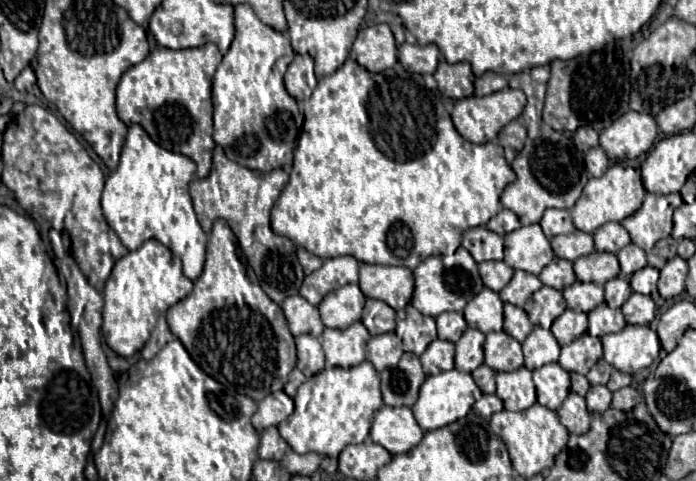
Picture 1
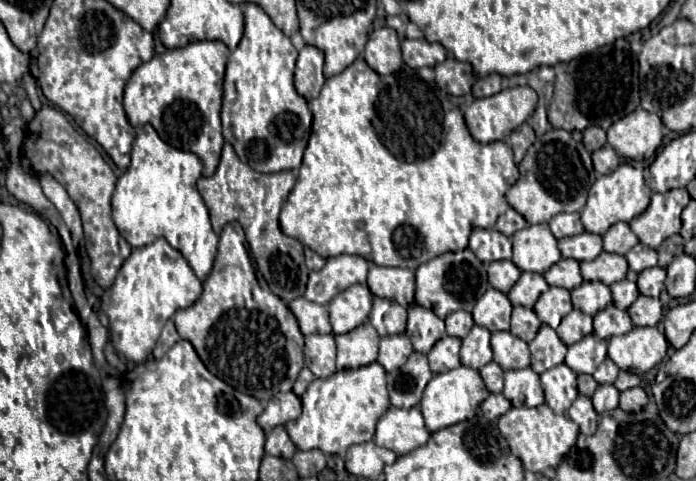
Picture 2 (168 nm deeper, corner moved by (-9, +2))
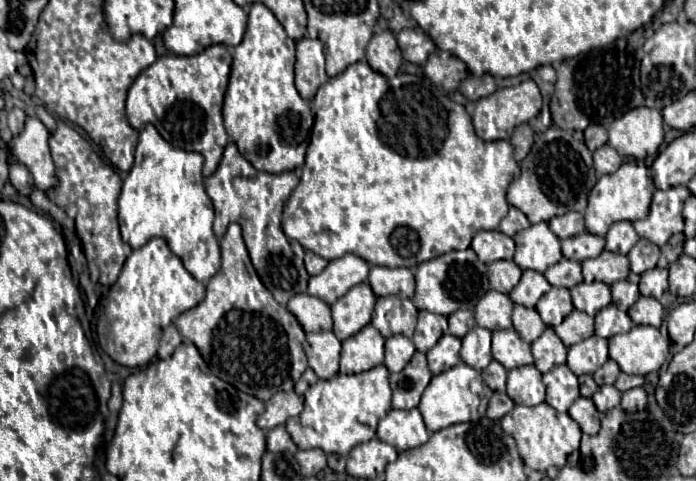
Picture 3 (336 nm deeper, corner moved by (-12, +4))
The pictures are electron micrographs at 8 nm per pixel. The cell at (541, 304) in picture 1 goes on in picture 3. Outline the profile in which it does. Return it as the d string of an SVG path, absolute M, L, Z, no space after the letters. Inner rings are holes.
M554 286L548 294L544 294L544 298L540 298L536 310L546 326L558 326L574 310L574 304L570 300L570 290Z

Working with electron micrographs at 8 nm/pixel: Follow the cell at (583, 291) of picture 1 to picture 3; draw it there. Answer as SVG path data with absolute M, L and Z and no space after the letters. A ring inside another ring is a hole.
M580 282L570 290L570 294L572 294L574 308L586 312L588 316L596 316L598 310L602 310L612 302L610 286L604 282L592 282L592 284Z

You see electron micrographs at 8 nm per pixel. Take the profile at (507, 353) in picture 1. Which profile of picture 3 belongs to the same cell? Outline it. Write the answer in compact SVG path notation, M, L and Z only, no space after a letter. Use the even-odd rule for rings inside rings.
M514 330L492 332L492 356L508 370L532 364L530 344L524 342Z

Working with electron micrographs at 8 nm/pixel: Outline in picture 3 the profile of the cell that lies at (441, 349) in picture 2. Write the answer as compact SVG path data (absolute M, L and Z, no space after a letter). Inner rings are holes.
M444 334L440 342L436 342L436 346L426 352L426 358L432 374L450 370L452 366L460 364L460 338L452 334Z

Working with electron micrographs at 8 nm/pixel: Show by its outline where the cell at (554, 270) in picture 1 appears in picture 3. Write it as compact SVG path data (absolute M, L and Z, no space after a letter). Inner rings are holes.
M562 258L558 264L550 266L550 268L544 272L544 278L546 278L552 286L572 288L572 286L576 286L576 284L582 282L580 262L576 262L576 260L568 260L568 258Z

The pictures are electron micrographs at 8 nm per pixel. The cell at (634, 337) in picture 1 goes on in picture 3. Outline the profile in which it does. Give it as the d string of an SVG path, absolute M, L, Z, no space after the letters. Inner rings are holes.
M634 326L626 334L610 338L610 358L626 374L646 376L666 362L670 342L654 326Z

